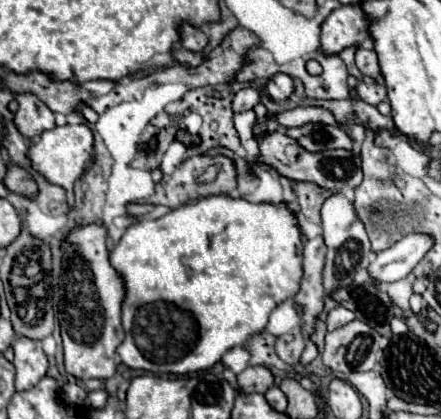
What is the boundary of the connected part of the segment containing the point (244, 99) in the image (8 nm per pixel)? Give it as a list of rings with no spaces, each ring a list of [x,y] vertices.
[[[245,87],[235,93],[233,111],[247,111],[247,109],[253,109],[257,103],[259,103],[259,91],[253,87]]]

